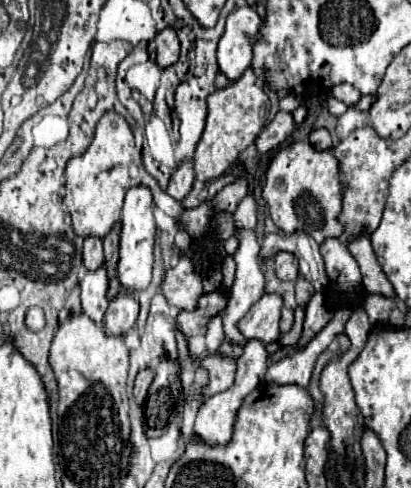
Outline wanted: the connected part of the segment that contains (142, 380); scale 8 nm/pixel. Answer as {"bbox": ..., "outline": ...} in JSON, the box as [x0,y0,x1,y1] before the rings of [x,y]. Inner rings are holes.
{"bbox":[133,368,153,404],"outline":[[[149,368],[139,370],[139,374],[137,374],[137,378],[135,378],[135,388],[133,388],[133,396],[135,396],[137,404],[143,404],[151,380],[153,380],[153,372],[151,372]]]}

